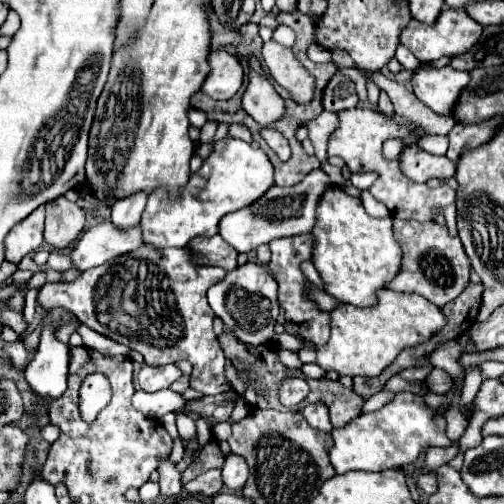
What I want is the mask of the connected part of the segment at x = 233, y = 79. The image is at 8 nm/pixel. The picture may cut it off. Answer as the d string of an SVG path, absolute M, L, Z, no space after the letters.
M214 50L210 54L210 68L212 72L206 78L202 92L212 96L214 100L232 98L240 90L242 78L244 78L240 60L228 52Z

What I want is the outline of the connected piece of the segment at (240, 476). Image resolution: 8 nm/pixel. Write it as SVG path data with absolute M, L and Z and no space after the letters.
M230 454L222 466L222 480L230 490L240 490L248 480L248 464L242 456Z

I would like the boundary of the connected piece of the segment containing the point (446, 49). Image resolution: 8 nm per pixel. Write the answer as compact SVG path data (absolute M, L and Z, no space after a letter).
M442 10L442 14L438 16L438 22L434 26L426 26L422 22L412 20L410 26L406 26L406 30L402 32L400 44L406 46L420 62L434 62L442 56L462 56L466 54L482 36L482 26L478 22L474 22L464 10Z

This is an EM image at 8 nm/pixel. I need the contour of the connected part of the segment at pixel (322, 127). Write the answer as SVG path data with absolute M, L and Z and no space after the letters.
M322 112L318 118L306 122L308 128L308 136L316 148L316 158L320 160L320 164L328 158L326 156L326 148L328 148L328 140L330 134L338 128L338 114L334 112Z

